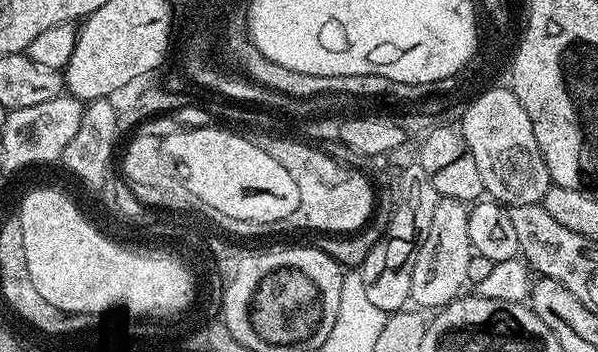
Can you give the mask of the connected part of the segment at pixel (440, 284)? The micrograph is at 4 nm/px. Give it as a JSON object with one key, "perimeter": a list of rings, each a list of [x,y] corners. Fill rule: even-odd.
{"perimeter":[[[439,197],[436,211],[432,211],[432,223],[428,227],[428,239],[420,247],[414,260],[412,271],[412,291],[410,301],[419,310],[437,311],[451,305],[457,297],[463,296],[464,290],[470,285],[468,279],[468,263],[474,258],[472,239],[468,239],[468,215],[470,210],[467,202]]]}

